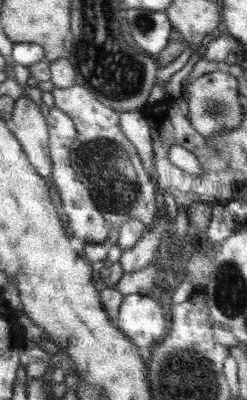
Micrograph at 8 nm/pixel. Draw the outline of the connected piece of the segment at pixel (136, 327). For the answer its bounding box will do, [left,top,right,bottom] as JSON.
[116,293,170,361]

